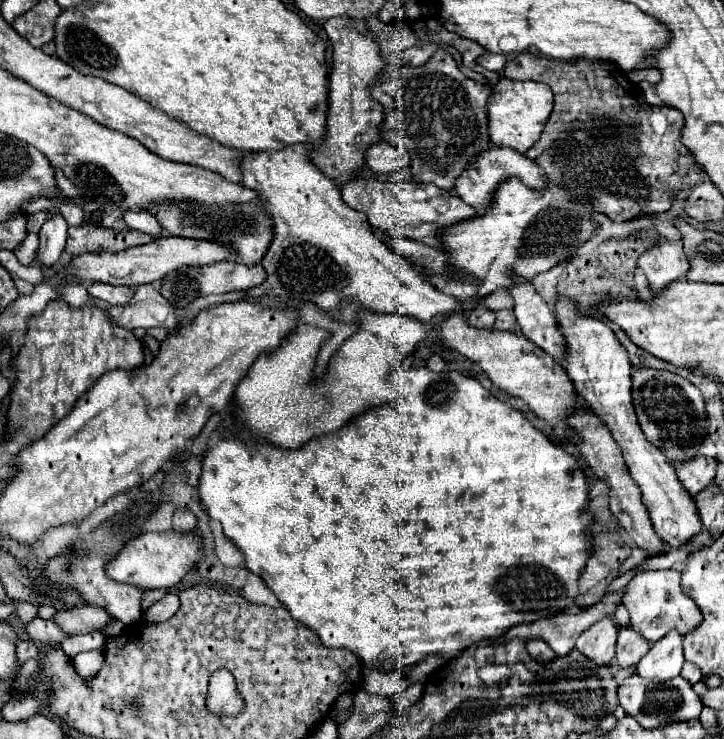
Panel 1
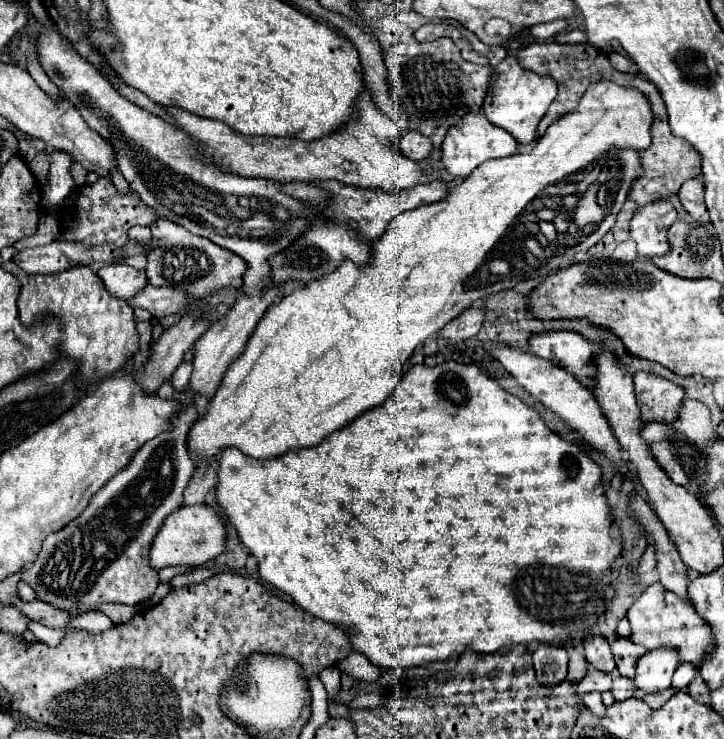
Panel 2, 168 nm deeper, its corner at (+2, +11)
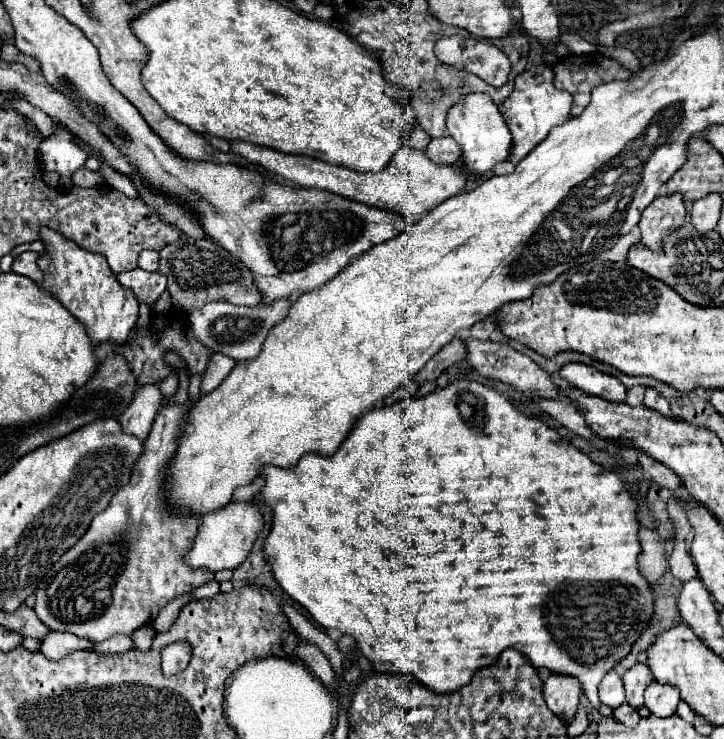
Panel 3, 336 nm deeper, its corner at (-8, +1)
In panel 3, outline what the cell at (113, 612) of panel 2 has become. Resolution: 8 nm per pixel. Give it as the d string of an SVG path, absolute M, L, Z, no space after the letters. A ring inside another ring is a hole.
M144 625L144 627L140 627L138 631L134 631L134 633L132 633L132 637L134 637L134 645L136 645L138 649L146 651L146 649L150 649L150 647L152 647L154 629L152 629L152 625Z

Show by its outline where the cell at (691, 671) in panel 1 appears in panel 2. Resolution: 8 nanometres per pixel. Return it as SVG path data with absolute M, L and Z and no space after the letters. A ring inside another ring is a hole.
M678 665L674 679L672 679L672 687L676 691L686 689L690 685L690 681L696 677L696 673L698 673L698 669L692 669L692 665Z

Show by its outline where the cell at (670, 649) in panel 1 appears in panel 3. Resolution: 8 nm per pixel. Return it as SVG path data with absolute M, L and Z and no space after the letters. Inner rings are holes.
M652 681L648 689L644 691L646 707L656 717L670 717L676 713L676 707L680 703L678 689L670 685L660 685L658 681Z

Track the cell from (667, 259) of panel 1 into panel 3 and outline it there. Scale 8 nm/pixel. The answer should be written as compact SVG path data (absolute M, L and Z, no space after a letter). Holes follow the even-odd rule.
M680 191L656 197L642 211L642 219L638 223L642 231L642 243L652 251L660 251L662 237L676 231L684 223L684 217L686 217L686 207Z

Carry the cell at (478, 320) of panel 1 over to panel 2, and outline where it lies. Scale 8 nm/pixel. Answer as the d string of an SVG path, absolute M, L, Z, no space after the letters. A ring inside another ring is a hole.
M468 307L466 311L462 311L456 319L452 319L440 331L440 337L454 339L454 341L470 339L470 337L474 337L480 331L482 319L484 319L484 307Z

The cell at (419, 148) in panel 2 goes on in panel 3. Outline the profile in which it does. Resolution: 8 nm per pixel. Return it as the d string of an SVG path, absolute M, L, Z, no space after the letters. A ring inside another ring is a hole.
M440 137L430 141L426 155L436 163L456 163L462 155L462 149L458 147L458 143L454 143L454 139Z

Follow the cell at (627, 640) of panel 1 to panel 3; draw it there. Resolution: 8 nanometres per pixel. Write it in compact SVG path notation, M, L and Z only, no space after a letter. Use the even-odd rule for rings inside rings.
M636 663L632 669L624 673L622 679L624 679L624 689L626 689L626 703L638 711L640 707L644 707L642 693L652 683L650 669L642 663Z

